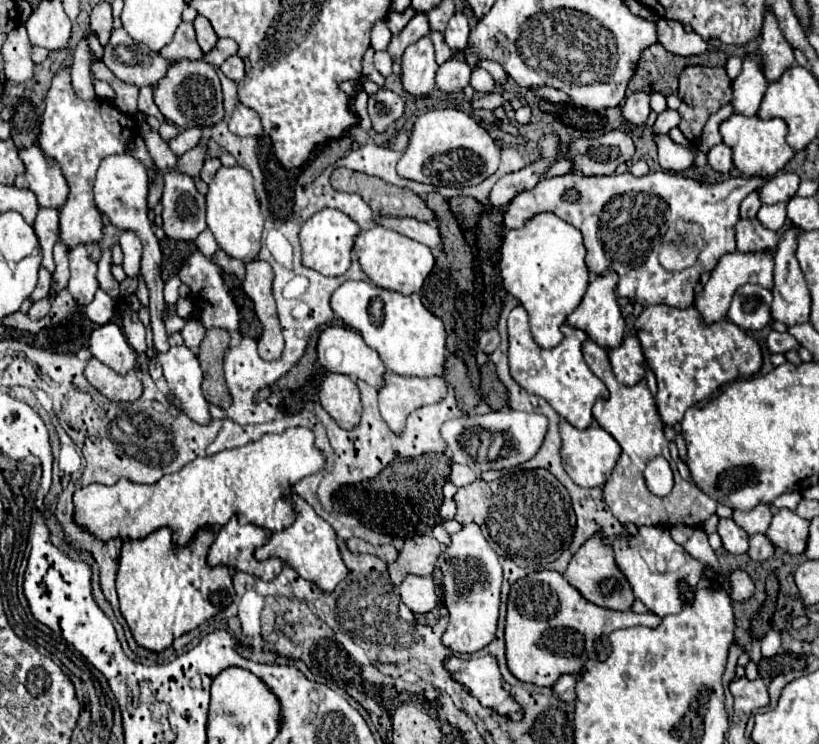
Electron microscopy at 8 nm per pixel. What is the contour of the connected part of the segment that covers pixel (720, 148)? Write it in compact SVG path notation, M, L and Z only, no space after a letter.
M718 144L714 148L710 148L708 152L708 164L716 170L726 174L734 164L732 164L732 150L726 144Z

